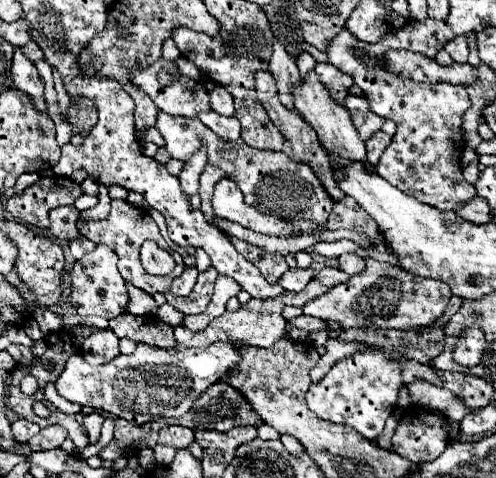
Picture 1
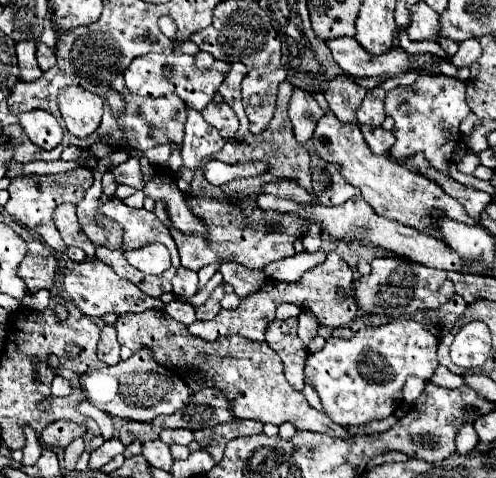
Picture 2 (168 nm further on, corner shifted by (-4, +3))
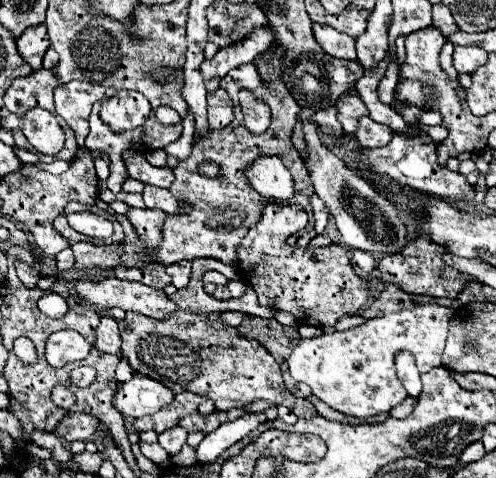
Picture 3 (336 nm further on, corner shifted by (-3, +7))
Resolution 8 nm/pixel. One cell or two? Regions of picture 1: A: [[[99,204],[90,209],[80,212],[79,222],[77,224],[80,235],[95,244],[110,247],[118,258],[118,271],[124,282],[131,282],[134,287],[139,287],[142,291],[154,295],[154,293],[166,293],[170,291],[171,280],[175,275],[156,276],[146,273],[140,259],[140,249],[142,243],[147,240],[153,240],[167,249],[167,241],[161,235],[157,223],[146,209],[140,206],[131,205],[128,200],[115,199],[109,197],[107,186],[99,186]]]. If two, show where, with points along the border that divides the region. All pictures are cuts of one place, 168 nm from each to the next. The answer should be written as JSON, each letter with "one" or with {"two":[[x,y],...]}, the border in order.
{"A":{"two":[[111,199],[109,212],[106,217],[79,221]]}}

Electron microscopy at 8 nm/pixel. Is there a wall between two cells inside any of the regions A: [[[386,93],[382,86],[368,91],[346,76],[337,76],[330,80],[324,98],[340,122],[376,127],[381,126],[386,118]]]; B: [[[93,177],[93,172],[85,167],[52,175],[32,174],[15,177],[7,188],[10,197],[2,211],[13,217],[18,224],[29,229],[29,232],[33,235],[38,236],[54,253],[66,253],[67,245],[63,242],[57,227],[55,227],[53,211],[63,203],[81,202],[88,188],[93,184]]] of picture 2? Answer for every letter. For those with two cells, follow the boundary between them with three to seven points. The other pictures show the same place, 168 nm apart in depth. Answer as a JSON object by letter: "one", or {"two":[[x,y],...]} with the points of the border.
{"A":{"two":[[367,90],[355,113],[358,123]]},"B":"one"}

